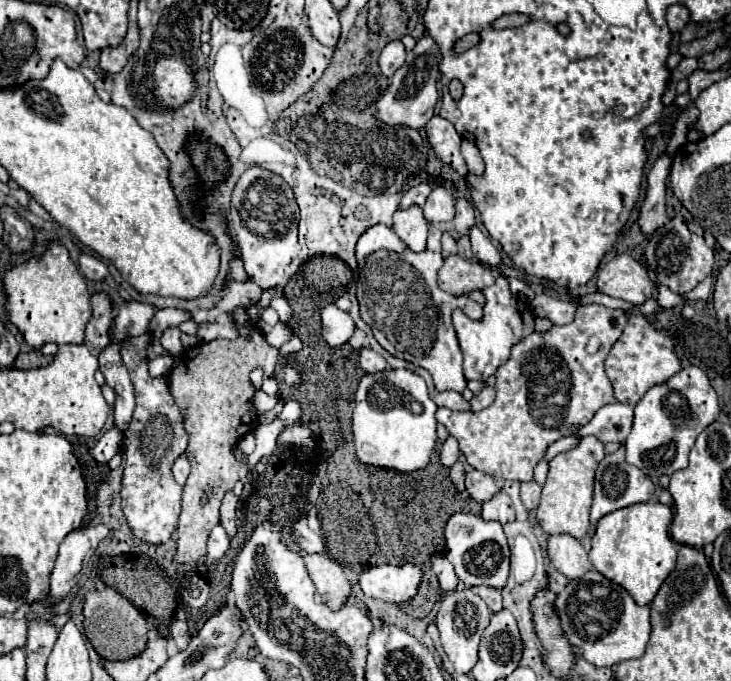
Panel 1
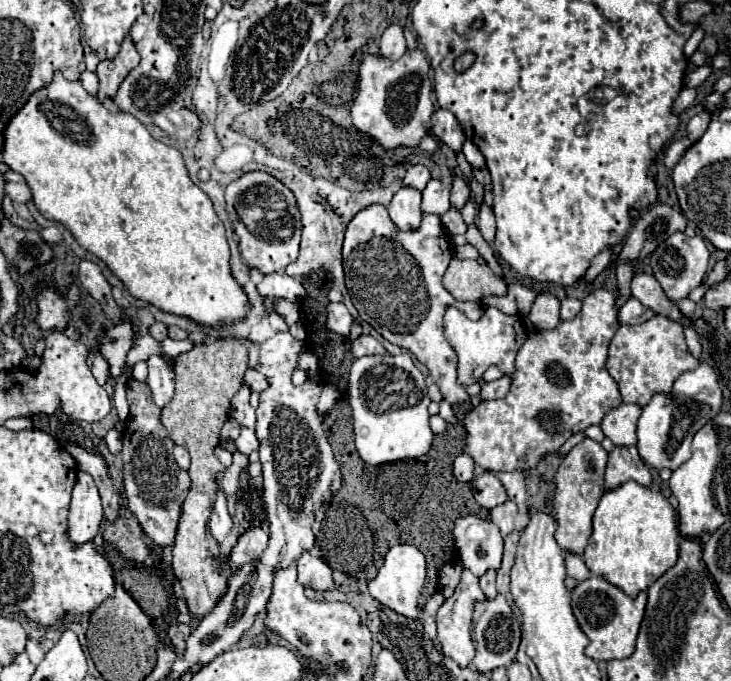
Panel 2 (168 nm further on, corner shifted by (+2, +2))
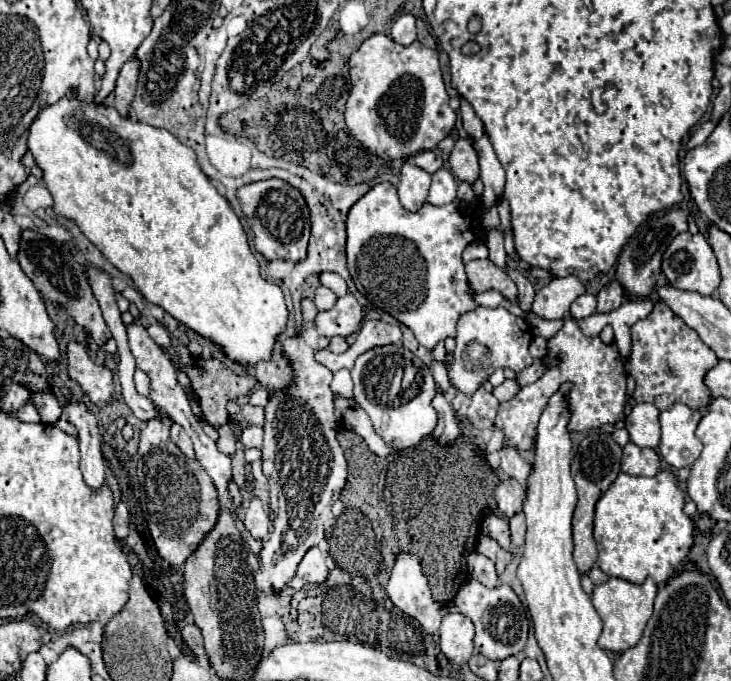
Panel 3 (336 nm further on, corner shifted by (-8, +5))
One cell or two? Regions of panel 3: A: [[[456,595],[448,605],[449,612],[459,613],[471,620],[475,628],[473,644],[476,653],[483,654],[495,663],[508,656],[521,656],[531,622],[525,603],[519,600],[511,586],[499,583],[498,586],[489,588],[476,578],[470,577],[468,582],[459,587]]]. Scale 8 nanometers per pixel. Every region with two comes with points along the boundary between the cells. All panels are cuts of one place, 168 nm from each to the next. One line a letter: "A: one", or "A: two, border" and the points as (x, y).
A: one

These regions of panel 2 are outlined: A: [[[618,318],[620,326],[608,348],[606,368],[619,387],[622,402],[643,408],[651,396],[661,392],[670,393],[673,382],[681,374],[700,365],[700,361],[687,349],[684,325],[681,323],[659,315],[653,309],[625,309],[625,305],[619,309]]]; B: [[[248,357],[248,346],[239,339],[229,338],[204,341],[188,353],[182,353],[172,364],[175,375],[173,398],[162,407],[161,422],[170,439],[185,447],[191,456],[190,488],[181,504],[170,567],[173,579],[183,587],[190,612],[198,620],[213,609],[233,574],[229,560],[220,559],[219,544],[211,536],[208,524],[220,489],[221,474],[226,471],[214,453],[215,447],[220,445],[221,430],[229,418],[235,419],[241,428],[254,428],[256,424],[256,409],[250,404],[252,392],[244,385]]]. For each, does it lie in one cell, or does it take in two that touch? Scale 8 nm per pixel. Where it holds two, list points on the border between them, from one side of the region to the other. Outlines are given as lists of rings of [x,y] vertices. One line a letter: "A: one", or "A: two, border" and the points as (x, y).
A: two, border (657, 314), (643, 322), (620, 324)
B: two, border (243, 383), (231, 398), (230, 417)

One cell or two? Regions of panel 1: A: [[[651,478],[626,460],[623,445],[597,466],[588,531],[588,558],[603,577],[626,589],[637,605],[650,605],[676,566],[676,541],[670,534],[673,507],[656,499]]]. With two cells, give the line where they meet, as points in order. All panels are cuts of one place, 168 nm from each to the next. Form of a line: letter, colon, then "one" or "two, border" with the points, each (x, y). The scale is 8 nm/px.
A: two, border (655, 498), (643, 502), (635, 502), (607, 512), (594, 525), (594, 531), (588, 537)

